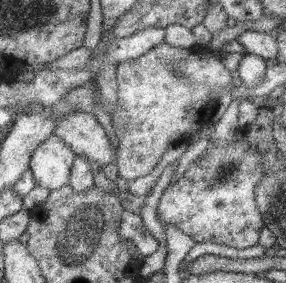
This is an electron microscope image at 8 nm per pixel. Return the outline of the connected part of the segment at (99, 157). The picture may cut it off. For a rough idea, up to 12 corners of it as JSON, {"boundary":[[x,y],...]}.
{"boundary":[[69,112],[53,135],[105,167],[117,148],[93,115]]}

